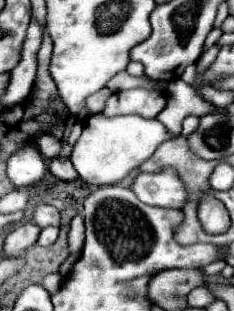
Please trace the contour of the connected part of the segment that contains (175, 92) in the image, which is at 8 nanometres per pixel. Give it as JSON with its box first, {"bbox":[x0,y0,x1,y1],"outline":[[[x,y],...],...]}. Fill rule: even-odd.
{"bbox":[157,80,217,132],"outline":[[[183,80],[169,82],[167,88],[167,106],[157,114],[157,120],[167,126],[171,132],[181,132],[181,122],[185,116],[205,116],[209,112],[217,112],[217,106],[205,102],[193,86]]]}

